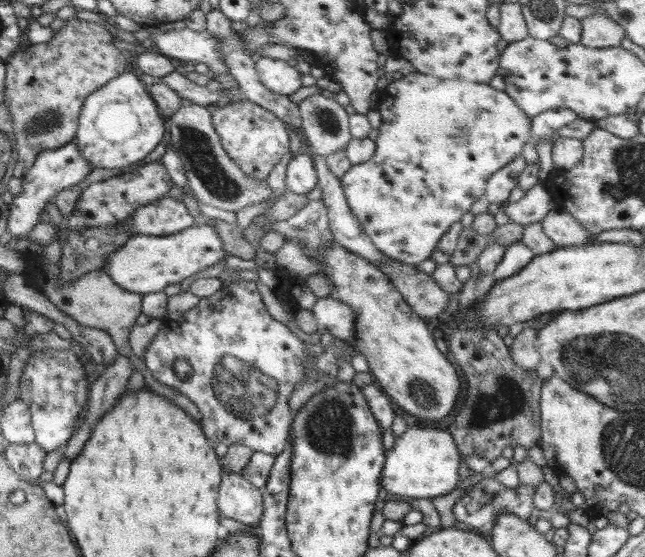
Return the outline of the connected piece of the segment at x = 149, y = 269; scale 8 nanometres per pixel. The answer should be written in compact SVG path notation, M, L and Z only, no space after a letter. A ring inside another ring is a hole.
M201 222L166 236L134 234L124 245L111 252L102 270L126 291L148 295L163 292L171 284L182 283L186 278L214 267L225 257L228 255L216 229Z

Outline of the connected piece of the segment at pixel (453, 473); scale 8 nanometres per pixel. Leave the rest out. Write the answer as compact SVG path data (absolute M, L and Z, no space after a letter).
M410 426L401 436L395 438L394 445L386 451L385 463L382 469L381 485L388 495L394 497L407 496L410 498L435 498L450 493L458 488L460 476L458 469L462 460L458 454L458 448L452 440L451 434L446 430L436 428L420 428L420 426Z

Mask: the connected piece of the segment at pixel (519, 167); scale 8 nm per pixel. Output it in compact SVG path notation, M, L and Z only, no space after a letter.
M520 154L490 176L485 188L485 196L488 202L500 204L500 202L508 200L510 192L518 186L520 174L522 174L526 165L526 160Z

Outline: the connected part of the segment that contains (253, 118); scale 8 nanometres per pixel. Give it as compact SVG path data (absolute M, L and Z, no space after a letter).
M247 99L231 102L222 107L211 106L209 111L212 124L220 136L220 144L226 150L226 154L238 164L238 169L252 180L266 182L272 168L280 162L284 154L290 152L290 139L282 120Z

